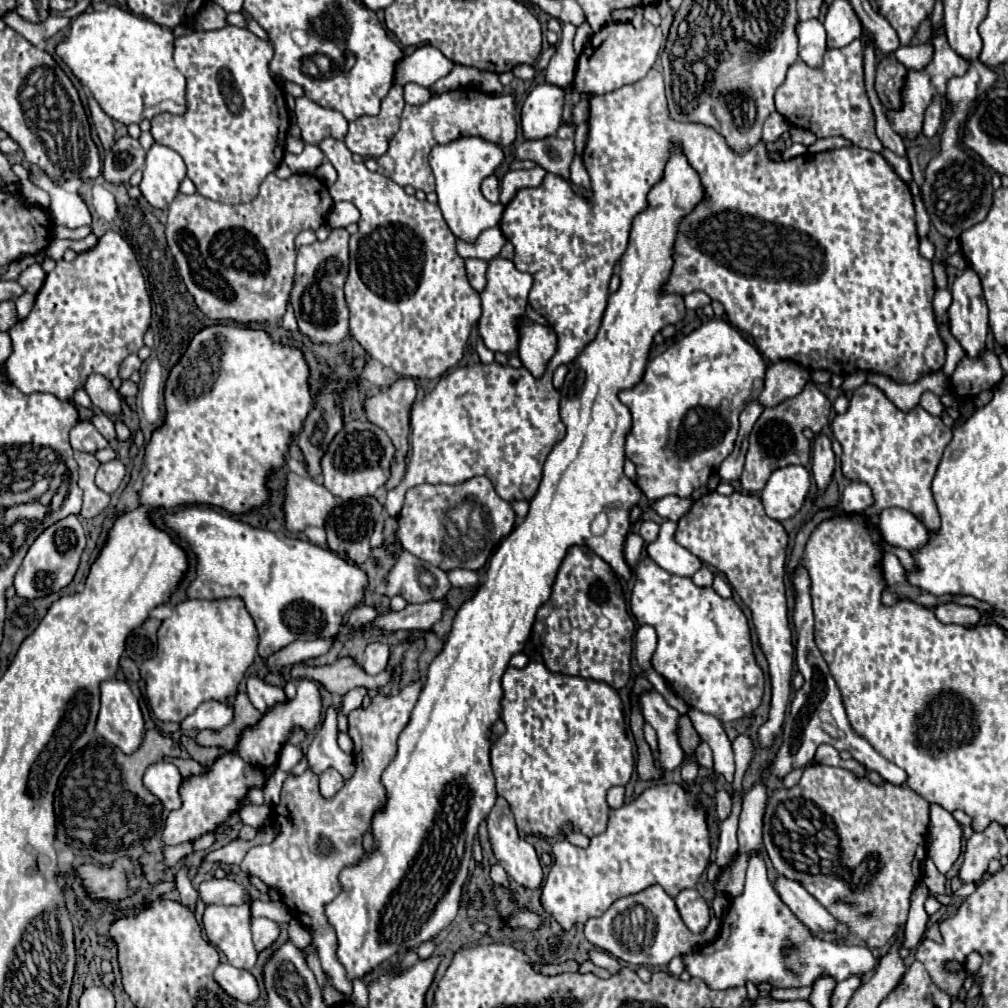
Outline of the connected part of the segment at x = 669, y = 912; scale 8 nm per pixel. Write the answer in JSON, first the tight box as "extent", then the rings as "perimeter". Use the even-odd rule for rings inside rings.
{"extent":[584,884,721,966],"perimeter":[[[654,884],[638,894],[624,896],[616,900],[606,914],[600,918],[590,918],[586,922],[584,934],[586,938],[616,956],[618,960],[624,960],[634,966],[668,966],[668,962],[674,956],[682,956],[688,952],[696,952],[713,942],[721,930],[721,920],[713,916],[703,933],[694,934],[686,928],[682,922],[674,900],[664,892],[662,886]]]}

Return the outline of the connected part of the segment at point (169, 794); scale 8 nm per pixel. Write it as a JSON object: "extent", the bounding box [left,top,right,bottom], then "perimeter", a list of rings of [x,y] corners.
{"extent":[144,762,184,810],"perimeter":[[[156,762],[148,766],[144,774],[144,784],[152,794],[156,794],[166,810],[176,810],[180,808],[180,784],[184,778],[180,776],[178,768],[168,762]]]}

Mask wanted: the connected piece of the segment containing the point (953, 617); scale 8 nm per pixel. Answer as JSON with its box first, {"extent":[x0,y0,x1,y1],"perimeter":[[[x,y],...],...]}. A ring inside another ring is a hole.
{"extent":[934,604,982,626],"perimeter":[[[940,604],[934,608],[934,614],[944,624],[960,624],[960,626],[974,626],[982,618],[980,610],[960,604]]]}

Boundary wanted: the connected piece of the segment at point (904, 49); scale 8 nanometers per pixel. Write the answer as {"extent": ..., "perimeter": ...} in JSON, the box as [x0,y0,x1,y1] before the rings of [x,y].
{"extent":[894,44,932,70],"perimeter":[[[922,44],[922,46],[900,46],[894,56],[912,70],[922,70],[932,56],[932,46],[930,44]]]}

